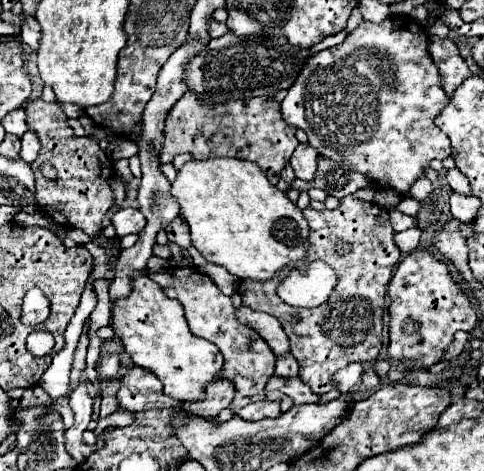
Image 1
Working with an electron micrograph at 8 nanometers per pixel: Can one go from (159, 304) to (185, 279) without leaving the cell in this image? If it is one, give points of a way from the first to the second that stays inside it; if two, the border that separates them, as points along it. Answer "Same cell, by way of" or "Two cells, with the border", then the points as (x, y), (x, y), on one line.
Two cells, with the border (149, 273), (149, 277), (156, 284), (160, 285), (160, 288), (169, 299), (177, 300), (183, 306), (192, 334), (215, 344), (222, 355)

